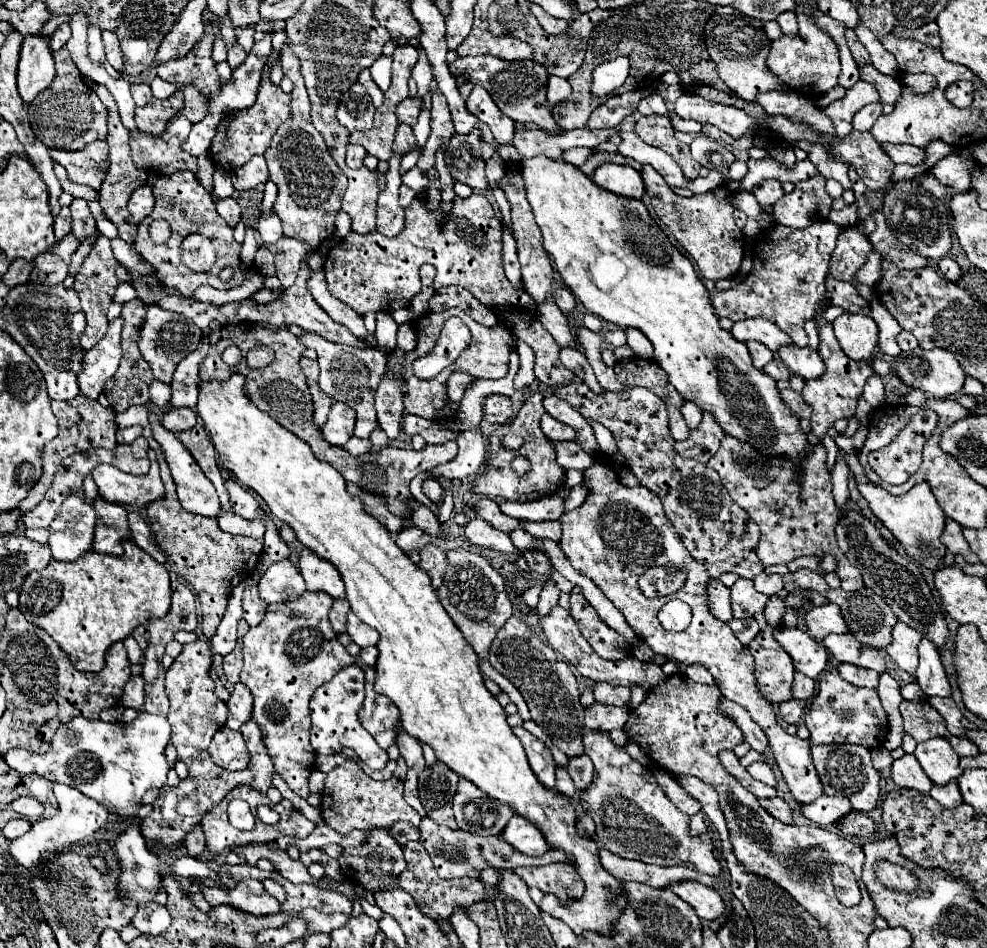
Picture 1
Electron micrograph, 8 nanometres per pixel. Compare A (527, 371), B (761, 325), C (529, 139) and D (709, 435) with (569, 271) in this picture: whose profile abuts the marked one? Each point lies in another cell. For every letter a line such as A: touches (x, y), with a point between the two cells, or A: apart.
A: apart
B: touches (736, 338)
C: touches (541, 154)
D: touches (715, 420)

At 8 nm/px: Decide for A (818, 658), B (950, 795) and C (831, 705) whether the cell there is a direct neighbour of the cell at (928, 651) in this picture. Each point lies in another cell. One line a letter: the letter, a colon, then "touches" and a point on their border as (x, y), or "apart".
A: apart
B: apart
C: apart

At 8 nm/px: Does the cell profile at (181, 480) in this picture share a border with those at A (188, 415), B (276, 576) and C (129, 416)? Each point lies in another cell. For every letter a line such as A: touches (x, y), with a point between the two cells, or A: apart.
A: touches (166, 428)
B: apart
C: touches (150, 423)

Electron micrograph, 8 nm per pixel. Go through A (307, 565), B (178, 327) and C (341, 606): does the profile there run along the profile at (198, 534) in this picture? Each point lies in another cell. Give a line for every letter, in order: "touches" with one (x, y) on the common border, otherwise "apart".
A: apart
B: apart
C: apart

